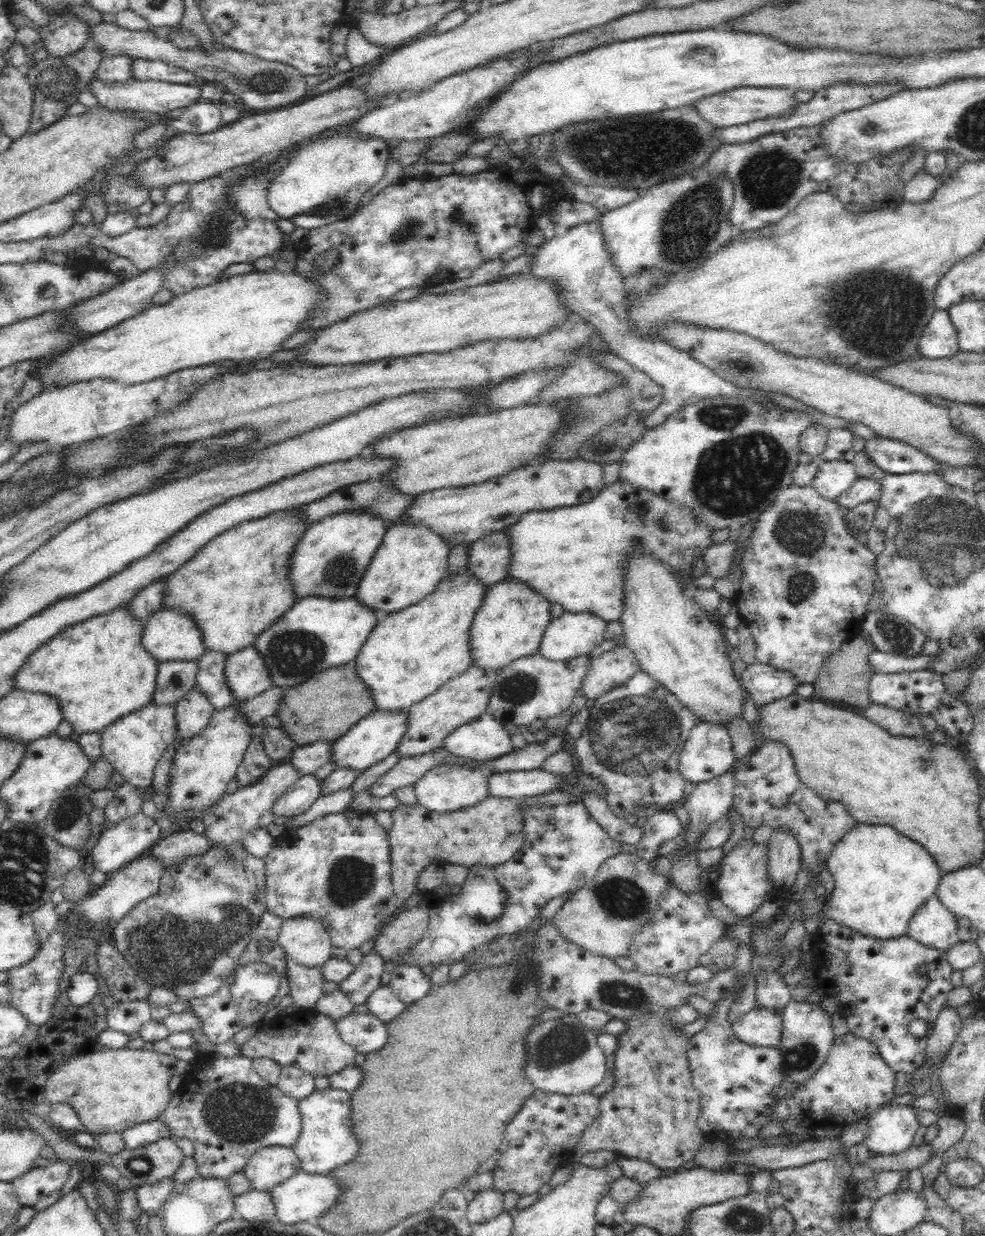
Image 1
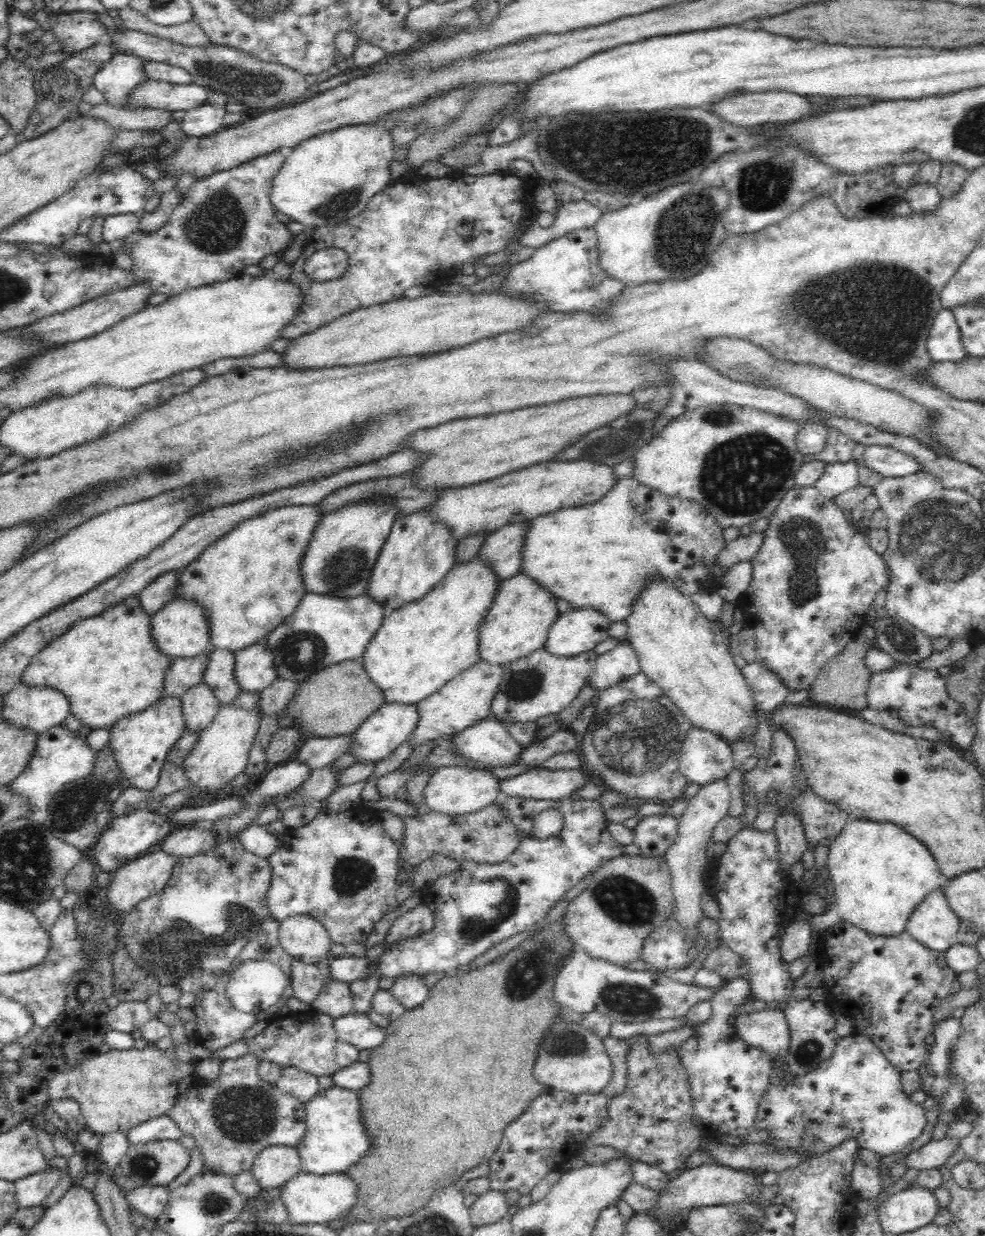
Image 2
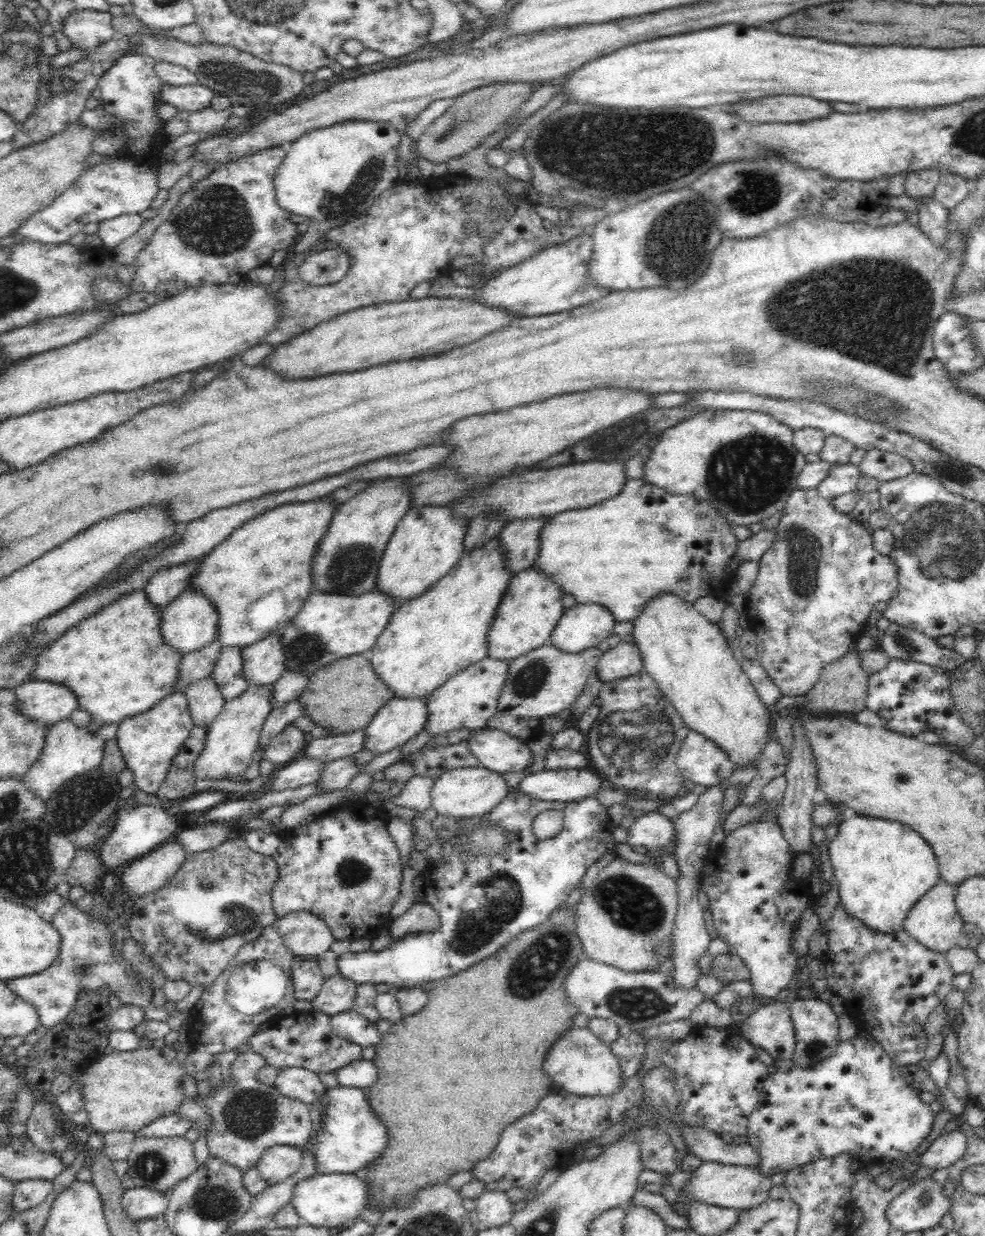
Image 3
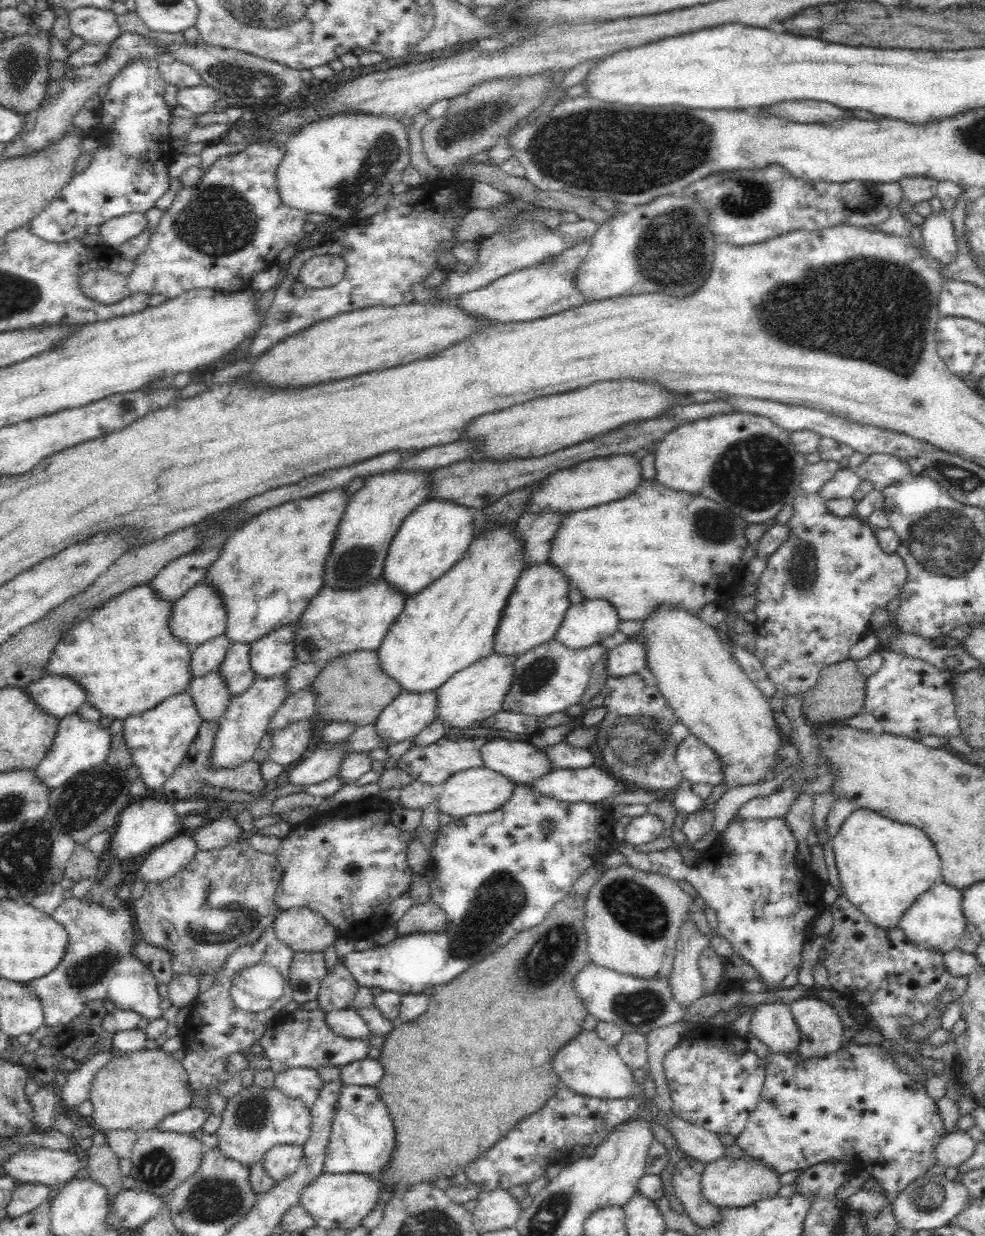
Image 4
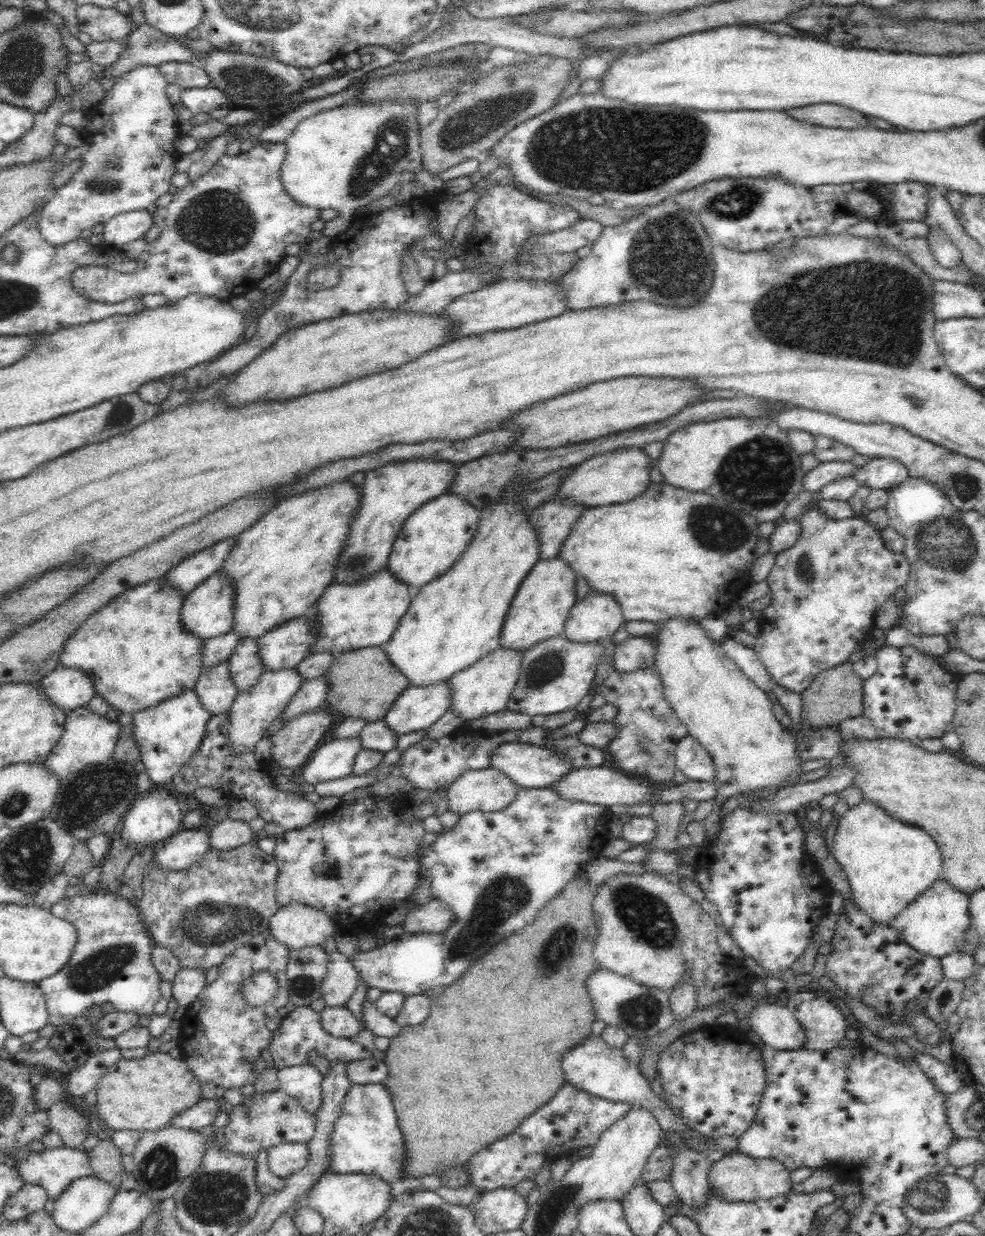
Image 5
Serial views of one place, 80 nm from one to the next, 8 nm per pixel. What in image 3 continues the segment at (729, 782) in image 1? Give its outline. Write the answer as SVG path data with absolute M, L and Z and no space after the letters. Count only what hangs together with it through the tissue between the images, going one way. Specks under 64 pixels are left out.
M723 784L706 787L703 794L698 795L696 804L689 810L681 812L678 818L672 820L676 830L676 844L672 853L666 853L675 858L678 868L676 881L676 893L678 893L678 906L676 906L676 918L674 918L673 930L673 981L684 988L694 988L696 978L700 976L701 956L706 954L710 944L710 934L706 930L704 910L698 903L700 892L699 880L706 866L706 857L710 853L709 842L720 820L722 805L724 805L725 786Z

